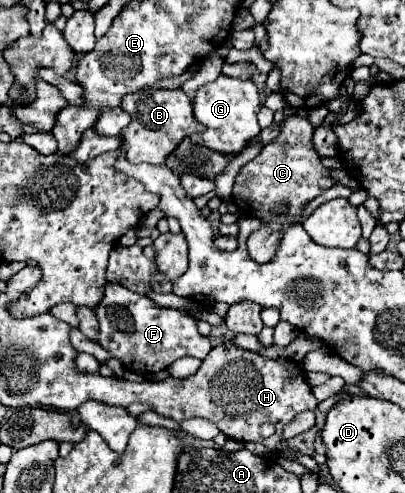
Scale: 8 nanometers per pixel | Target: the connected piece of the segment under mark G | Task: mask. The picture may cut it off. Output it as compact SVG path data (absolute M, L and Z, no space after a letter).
M220 74L214 82L200 86L196 92L194 116L198 122L206 126L206 130L202 134L194 134L192 142L196 142L198 146L206 146L208 150L214 150L224 156L238 154L260 132L260 126L256 120L256 114L260 108L262 104L258 98L256 84L252 80L238 80L238 78L228 78Z

